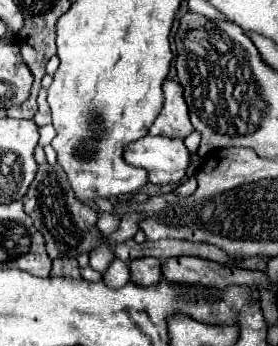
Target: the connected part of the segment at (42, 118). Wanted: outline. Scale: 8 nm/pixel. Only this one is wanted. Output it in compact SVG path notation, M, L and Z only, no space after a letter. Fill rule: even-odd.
M41 88L39 90L39 100L37 100L37 104L39 104L39 110L37 110L37 114L35 114L35 122L37 122L37 126L45 126L45 124L51 124L51 110L49 110L49 104L47 104L47 89Z

